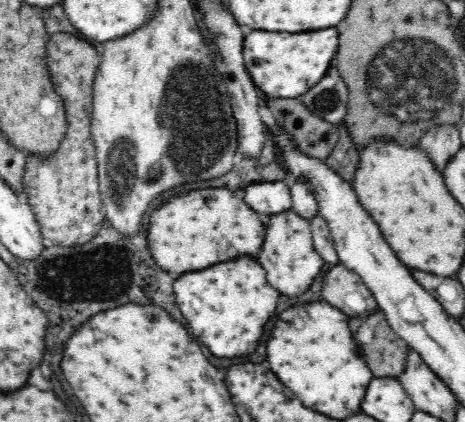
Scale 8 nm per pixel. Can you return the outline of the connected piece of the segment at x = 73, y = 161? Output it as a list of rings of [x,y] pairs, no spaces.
[[[55,33],[47,39],[46,63],[56,94],[63,99],[67,130],[53,155],[30,156],[24,173],[25,201],[33,209],[41,234],[60,247],[78,247],[90,243],[104,225],[103,205],[99,196],[95,147],[91,136],[93,83],[101,56],[87,41]]]

